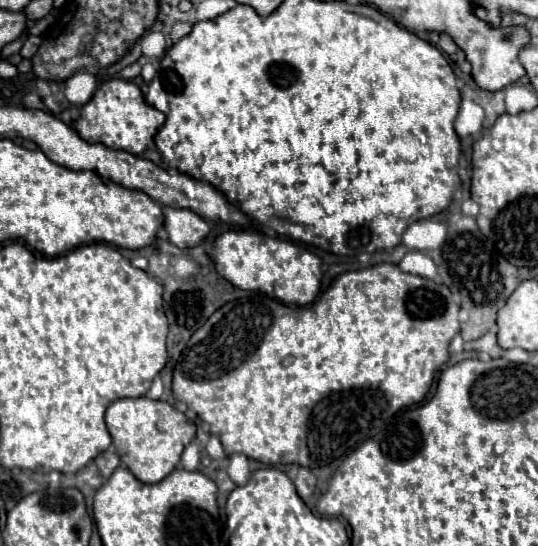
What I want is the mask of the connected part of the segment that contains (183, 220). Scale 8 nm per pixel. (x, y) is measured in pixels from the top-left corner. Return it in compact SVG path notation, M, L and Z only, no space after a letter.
M163 207L163 211L165 211L167 237L179 249L197 247L211 233L211 227L207 225L207 221L189 209Z

